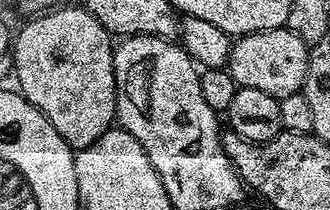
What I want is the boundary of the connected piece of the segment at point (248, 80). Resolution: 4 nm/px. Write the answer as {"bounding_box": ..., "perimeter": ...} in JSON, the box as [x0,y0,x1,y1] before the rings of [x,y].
{"bounding_box":[228,28,310,100],"perimeter":[[[283,28],[241,35],[230,47],[228,69],[237,86],[260,88],[260,92],[268,92],[268,96],[281,100],[305,87],[309,63],[310,52],[306,42]]]}

